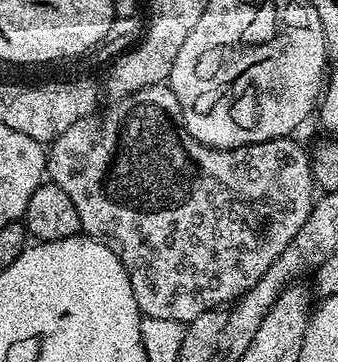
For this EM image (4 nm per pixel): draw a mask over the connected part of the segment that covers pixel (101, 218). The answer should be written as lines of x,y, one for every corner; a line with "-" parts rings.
167,83
146,86
142,90
121,96
104,113
83,116
70,130
63,132
59,138
51,141
46,152
48,166
46,176
51,183
57,184
74,201
78,209
78,218
83,235
92,237
99,244
105,244
122,262
126,274
130,278
130,286
134,290
134,302
138,302
140,315
144,318
166,318
170,322
189,324
198,314
206,314
206,310
214,310
224,303
235,302
270,270
277,258
284,253
286,246
302,230
312,212
314,181
312,178
312,161
309,153
304,153
302,145
296,138
280,136
276,140
267,140
257,144
247,144
241,148
211,148
198,138
194,138
186,130
184,115
180,103

